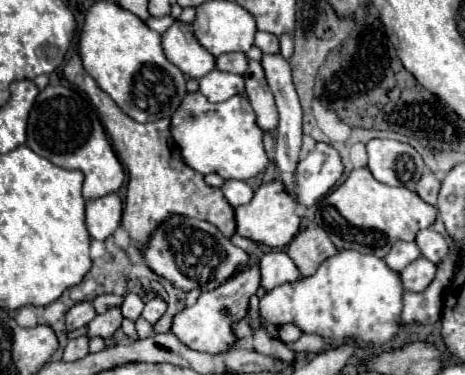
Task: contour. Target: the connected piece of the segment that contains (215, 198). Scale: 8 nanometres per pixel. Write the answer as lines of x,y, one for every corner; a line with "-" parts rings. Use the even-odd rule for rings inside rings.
72,55
64,65
64,77
80,87
90,101
94,103
99,119
112,141
112,147
118,159
128,167
128,189
126,189
126,205
122,215
122,227
130,233
130,239
136,247
144,247
148,235
170,215
188,215
202,221
208,221
220,229
224,237
232,237
236,231
234,209
226,201
220,189
208,187
204,183
204,175
190,169
170,135
170,119
138,123
112,101
112,97
98,87
98,83
84,71
80,55

